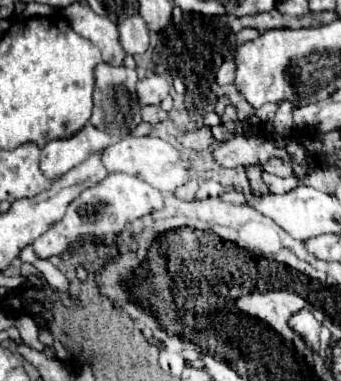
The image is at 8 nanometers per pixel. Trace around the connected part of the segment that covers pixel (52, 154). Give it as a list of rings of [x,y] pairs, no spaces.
[[[87,123],[77,135],[73,135],[73,139],[53,141],[41,149],[41,173],[47,179],[57,179],[69,169],[77,167],[81,161],[85,161],[93,151],[103,149],[107,145],[111,145],[111,137]]]

